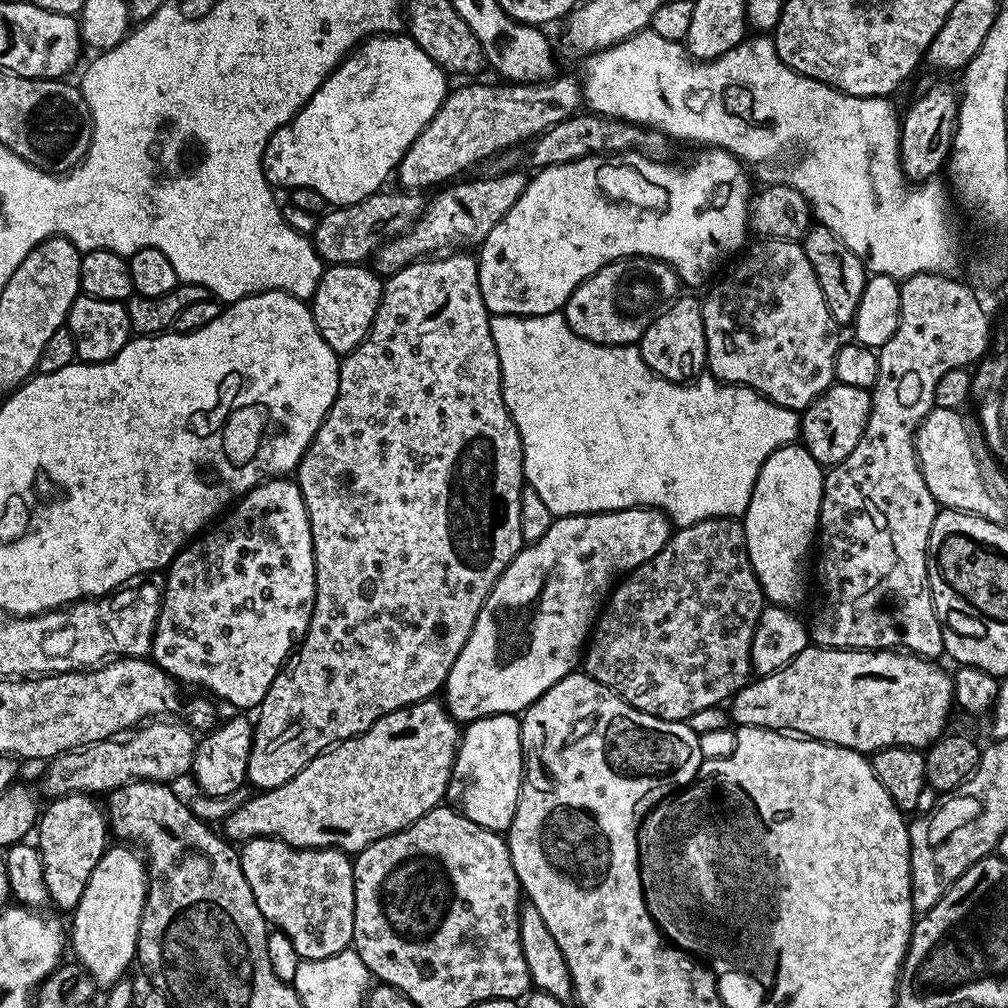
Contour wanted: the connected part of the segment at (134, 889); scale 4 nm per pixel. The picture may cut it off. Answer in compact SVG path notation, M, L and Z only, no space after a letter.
M109 847L102 854L82 898L71 913L70 948L76 951L80 967L92 975L97 986L107 986L127 977L128 967L137 959L138 930L148 893L148 873L143 859L131 847Z

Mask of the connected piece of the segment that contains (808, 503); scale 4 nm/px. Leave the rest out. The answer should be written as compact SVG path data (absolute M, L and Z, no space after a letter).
M793 442L776 450L763 463L759 476L755 480L748 509L744 511L742 517L744 537L760 589L773 605L796 606L796 603L804 596L804 588L800 585L800 579L804 576L804 559L808 556L808 547L811 544L813 547L814 537L818 532L820 507L824 497L824 478L823 467L817 460L801 443Z

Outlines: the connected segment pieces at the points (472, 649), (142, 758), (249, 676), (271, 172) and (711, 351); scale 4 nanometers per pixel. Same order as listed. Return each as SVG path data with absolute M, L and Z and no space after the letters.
M627 508L617 512L594 512L586 516L562 516L553 519L542 538L521 547L520 553L506 566L492 592L486 598L474 630L462 646L447 682L442 700L457 722L481 720L484 716L506 716L523 713L550 686L573 671L572 664L581 659L582 649L598 619L596 584L604 594L611 593L614 579L654 558L672 537L674 525L657 508Z
M156 718L129 731L123 738L83 744L52 757L45 767L49 768L44 772L44 781L41 782L39 791L44 791L48 798L68 796L72 792L107 794L131 780L176 782L172 780L179 776L187 777L192 770L198 740L187 723L175 724L172 720L175 719Z
M292 478L265 479L239 497L219 524L220 528L209 527L203 535L181 548L168 565L164 601L156 619L150 659L173 681L185 680L188 684L209 688L217 701L225 700L236 710L256 710L285 660L303 640L312 620L316 563L300 485Z
M381 34L373 36L361 43L339 66L331 72L330 75L322 82L322 86L310 98L310 102L306 102L306 106L302 106L302 110L288 124L284 124L270 138L270 142L264 151L264 177L273 189L291 190L294 188L309 188L310 190L318 190L318 194L322 194L322 198L328 200L329 205L339 206L341 204L353 204L367 196L373 196L375 192L381 191L385 187L384 184L395 173L396 167L400 165L400 160L404 156L404 151L412 145L414 138L418 138L418 134L422 134L422 130L430 122L430 118L434 118L434 114L442 106L445 96L450 91L449 77L444 69L439 68L424 51L421 50L413 42L411 36L407 34Z
M764 238L756 243L760 244L754 245L752 249L749 247L735 261L737 264L709 290L708 297L703 297L700 309L702 310L702 326L706 330L706 350L708 351L706 368L711 375L726 384L741 384L743 388L752 388L756 392L760 392L767 400L778 406L803 410L810 407L834 383L834 358L838 347L838 339L836 340L838 325L826 306L826 298L822 298L822 286L814 274L814 266L810 262L810 258L806 258L803 243L771 238Z

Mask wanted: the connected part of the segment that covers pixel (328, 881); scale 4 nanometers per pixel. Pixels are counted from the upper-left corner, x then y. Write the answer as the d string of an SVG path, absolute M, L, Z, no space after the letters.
M259 836L243 841L239 849L242 874L250 882L254 902L264 919L294 942L301 960L321 960L345 951L354 934L354 863L353 857L338 848L295 848L275 836Z

